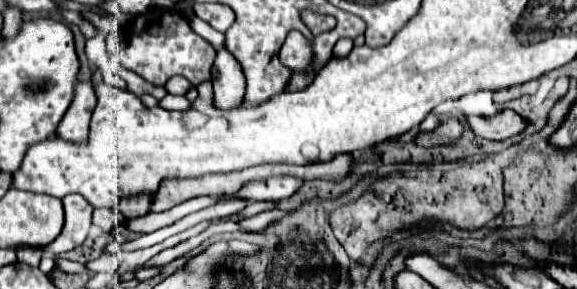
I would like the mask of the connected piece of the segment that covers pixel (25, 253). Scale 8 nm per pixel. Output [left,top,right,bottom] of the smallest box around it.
[17,249,42,267]

